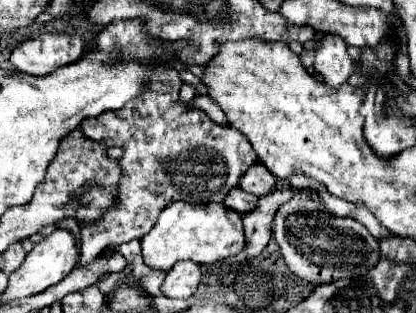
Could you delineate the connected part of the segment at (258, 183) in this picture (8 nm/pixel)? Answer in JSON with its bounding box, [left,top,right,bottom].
[240,163,276,197]

